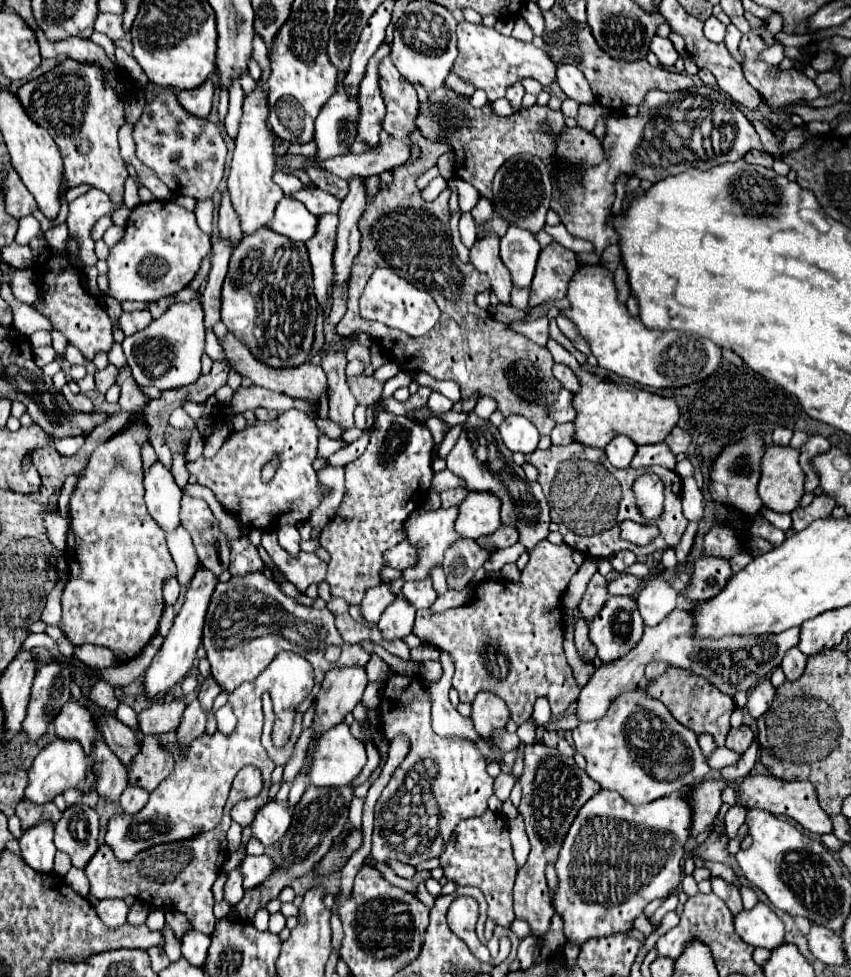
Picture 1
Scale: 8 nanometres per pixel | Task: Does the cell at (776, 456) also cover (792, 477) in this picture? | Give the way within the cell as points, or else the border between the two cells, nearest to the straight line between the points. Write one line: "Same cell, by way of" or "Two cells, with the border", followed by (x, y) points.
Same cell, by way of (788, 461)

